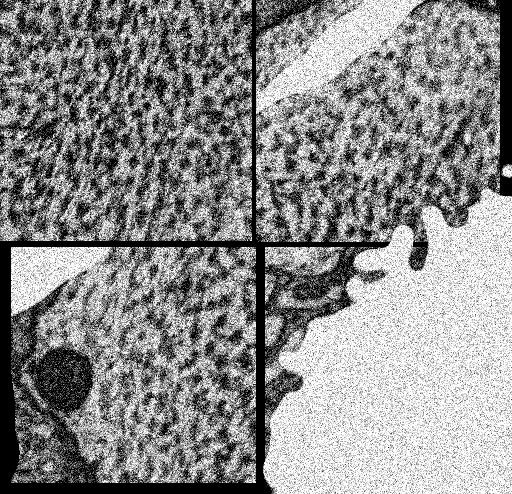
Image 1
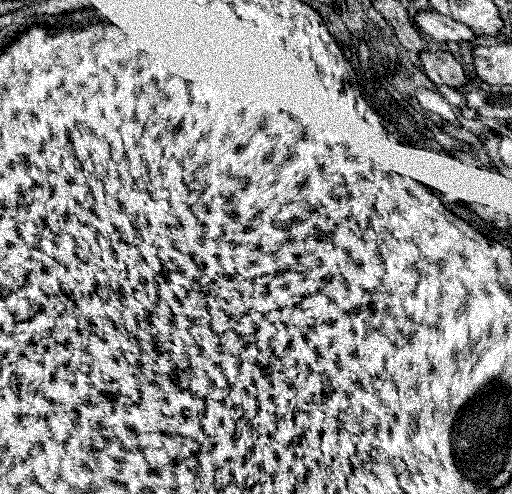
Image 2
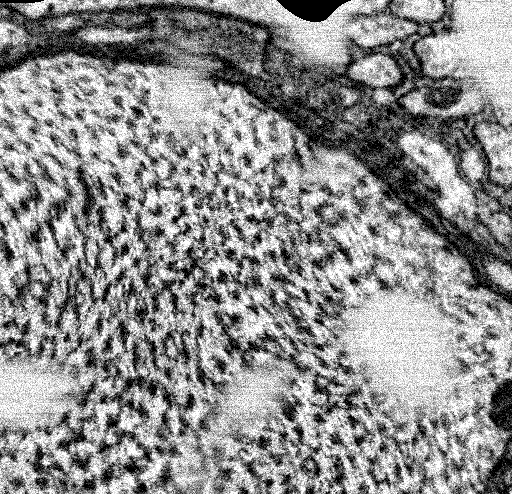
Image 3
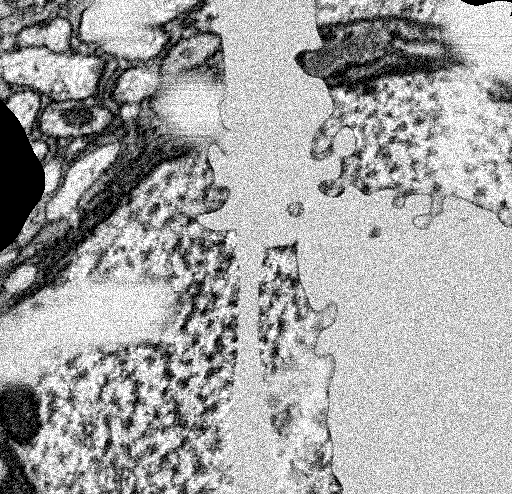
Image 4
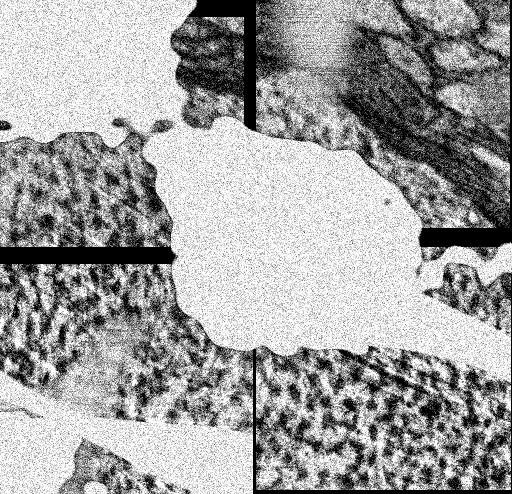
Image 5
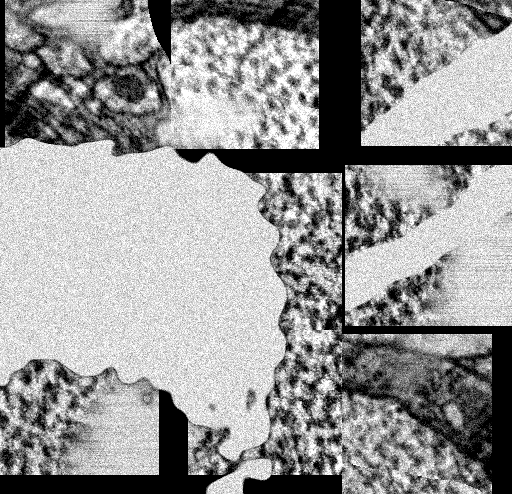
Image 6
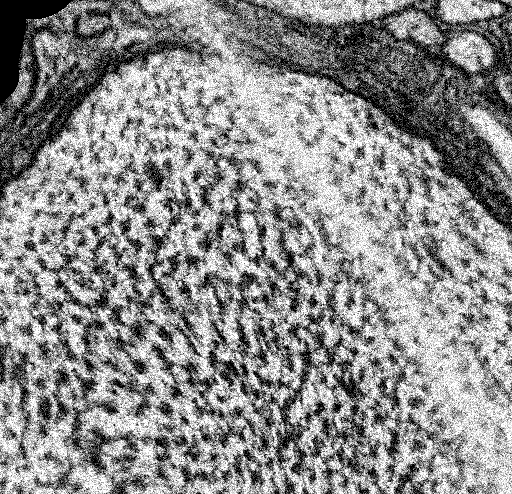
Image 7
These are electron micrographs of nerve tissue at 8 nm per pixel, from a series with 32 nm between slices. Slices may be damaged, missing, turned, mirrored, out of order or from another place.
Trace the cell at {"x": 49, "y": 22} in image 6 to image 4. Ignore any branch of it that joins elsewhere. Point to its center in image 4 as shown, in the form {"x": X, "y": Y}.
{"x": 145, "y": 43}

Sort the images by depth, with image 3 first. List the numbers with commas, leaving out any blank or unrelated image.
3, 4, 5, 7, 1, 2, 6

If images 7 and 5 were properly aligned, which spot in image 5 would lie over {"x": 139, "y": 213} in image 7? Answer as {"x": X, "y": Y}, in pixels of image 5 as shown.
{"x": 130, "y": 225}

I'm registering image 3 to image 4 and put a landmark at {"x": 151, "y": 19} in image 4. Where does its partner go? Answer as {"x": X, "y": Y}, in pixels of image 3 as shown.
{"x": 367, "y": 7}

